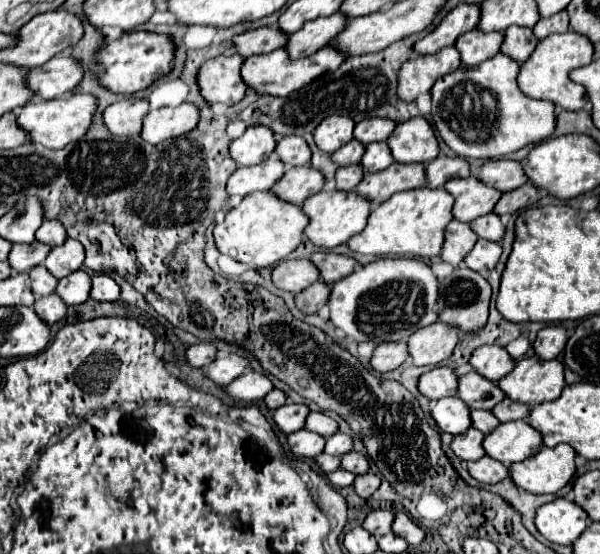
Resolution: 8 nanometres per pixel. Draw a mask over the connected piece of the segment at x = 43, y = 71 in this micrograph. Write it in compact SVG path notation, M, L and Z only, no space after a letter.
M58 55L44 63L44 67L30 69L26 83L42 99L56 99L70 95L74 87L78 87L82 75L84 67L80 59L74 59L72 55Z

